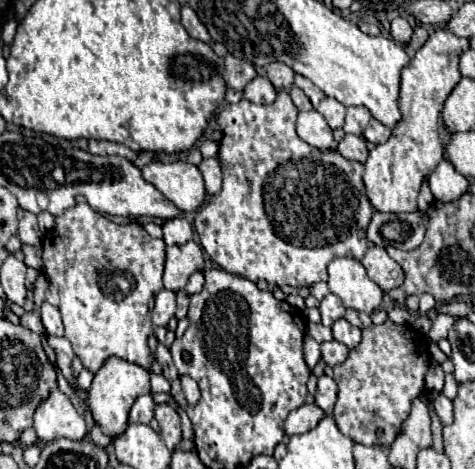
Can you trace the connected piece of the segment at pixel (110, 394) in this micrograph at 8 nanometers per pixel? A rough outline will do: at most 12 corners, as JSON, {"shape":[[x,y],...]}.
{"shape":[[110,356],[94,374],[88,408],[108,436],[150,394],[150,374]]}

